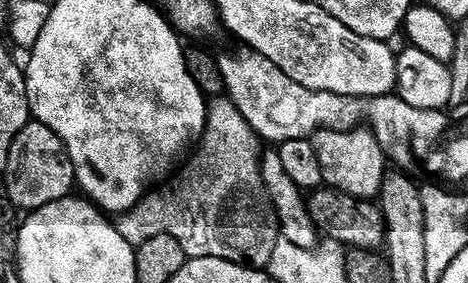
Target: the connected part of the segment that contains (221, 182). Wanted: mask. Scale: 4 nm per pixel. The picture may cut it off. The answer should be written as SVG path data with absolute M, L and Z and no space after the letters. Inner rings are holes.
M214 97L207 106L205 131L201 133L201 141L191 154L193 162L186 161L168 179L169 190L157 188L154 189L157 190L154 194L146 193L140 202L136 202L132 208L120 215L115 222L119 236L123 236L127 244L136 248L151 240L151 236L166 234L175 236L175 240L183 244L186 259L218 258L240 266L268 267L271 256L275 256L275 244L282 236L277 209L273 207L273 199L269 196L264 176L261 174L262 157L262 139L257 137L251 124L243 118L243 112L239 112L239 108L229 97Z

